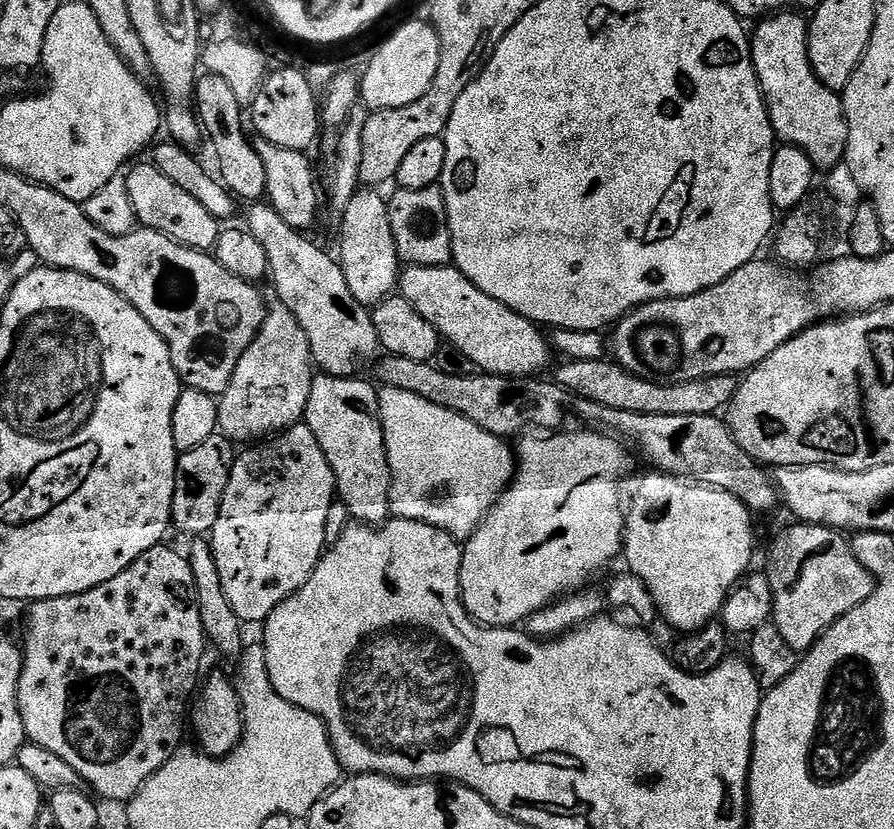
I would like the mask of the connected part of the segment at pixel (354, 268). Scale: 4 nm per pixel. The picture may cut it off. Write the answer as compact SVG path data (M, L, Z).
M357 190L346 206L346 214L338 221L340 228L340 269L350 286L350 294L365 306L375 306L397 291L402 261L394 246L392 219L387 199L376 190Z

